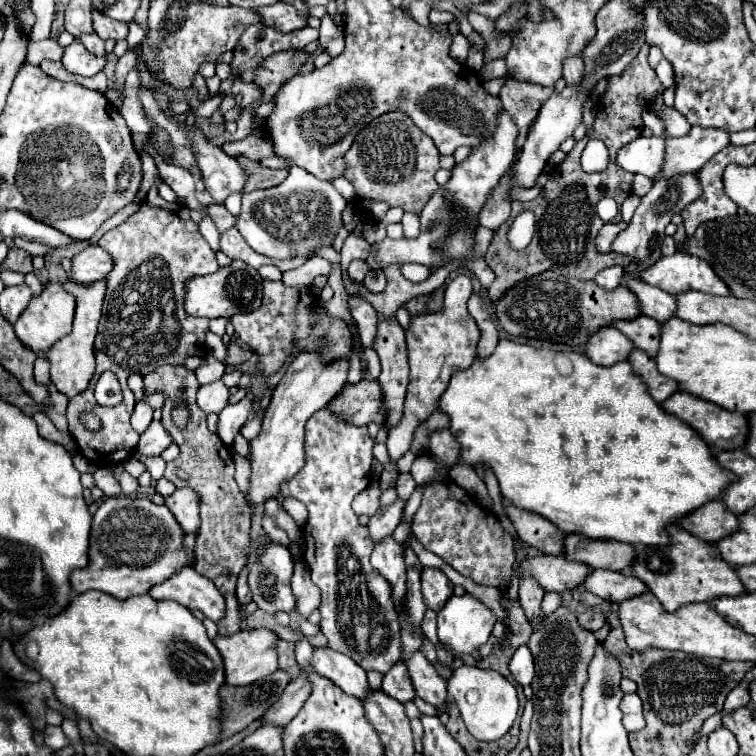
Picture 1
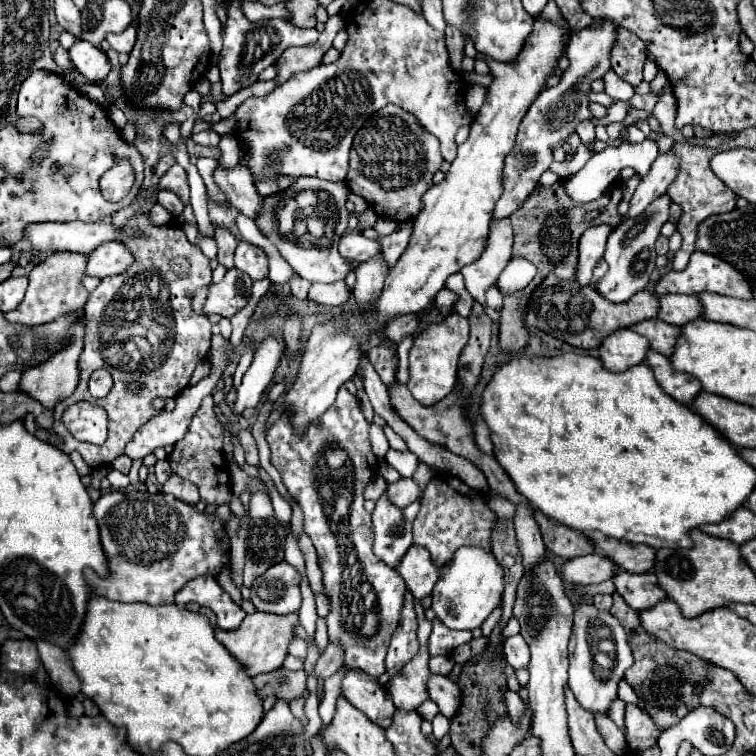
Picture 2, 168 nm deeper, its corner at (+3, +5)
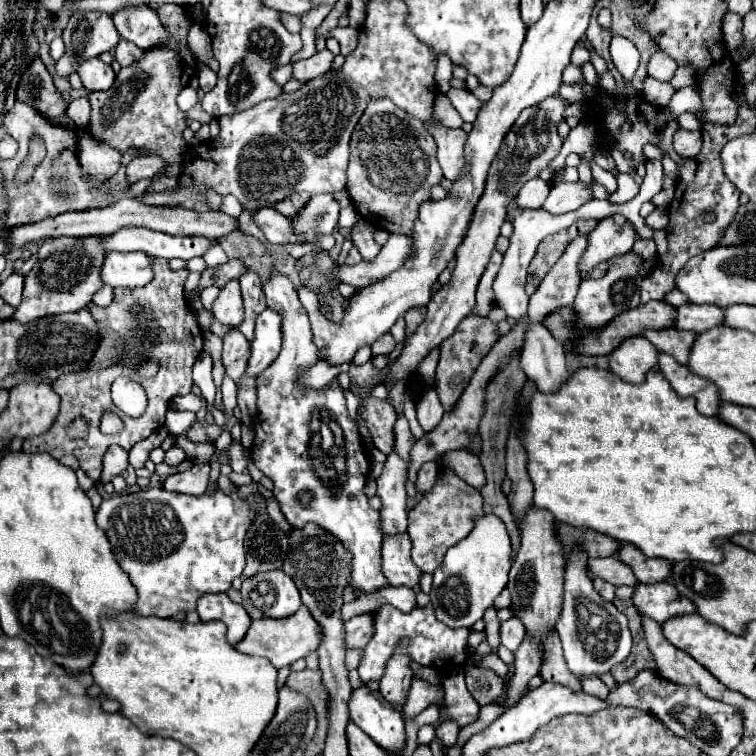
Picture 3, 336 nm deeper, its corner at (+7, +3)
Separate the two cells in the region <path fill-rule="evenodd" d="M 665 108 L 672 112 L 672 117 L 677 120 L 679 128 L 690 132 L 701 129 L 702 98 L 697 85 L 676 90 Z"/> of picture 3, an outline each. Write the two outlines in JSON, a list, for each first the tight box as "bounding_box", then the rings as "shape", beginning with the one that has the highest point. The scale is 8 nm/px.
[{"bounding_box":[665,85,703,119],"shape":[[[689,85],[676,90],[673,98],[671,98],[669,104],[666,104],[665,108],[672,112],[673,118],[678,117],[682,112],[690,112],[691,114],[695,114],[697,119],[701,119],[703,112],[699,88],[697,85]]]},{"bounding_box":[675,112,702,130],"shape":[[[685,112],[678,117],[675,118],[679,125],[679,128],[683,128],[684,130],[700,130],[702,127],[701,119],[697,119],[695,114],[691,114],[690,112]]]}]

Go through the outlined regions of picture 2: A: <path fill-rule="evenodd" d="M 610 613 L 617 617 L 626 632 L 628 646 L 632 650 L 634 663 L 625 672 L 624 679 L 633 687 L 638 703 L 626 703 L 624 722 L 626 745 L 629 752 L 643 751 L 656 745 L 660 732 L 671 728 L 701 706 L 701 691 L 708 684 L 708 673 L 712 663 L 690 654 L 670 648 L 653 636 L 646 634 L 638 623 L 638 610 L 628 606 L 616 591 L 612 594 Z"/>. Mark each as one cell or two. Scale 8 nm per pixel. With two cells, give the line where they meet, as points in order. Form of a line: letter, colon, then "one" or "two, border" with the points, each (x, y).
A: two, border (638, 703), (649, 717), (660, 731)

